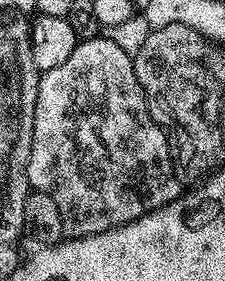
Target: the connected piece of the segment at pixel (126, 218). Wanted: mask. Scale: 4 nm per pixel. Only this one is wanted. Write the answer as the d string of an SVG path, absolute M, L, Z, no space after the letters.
M99 35L87 41L79 41L76 51L72 51L72 55L68 55L67 61L60 63L60 67L52 67L52 71L39 76L36 115L32 127L32 155L28 163L28 179L30 180L31 190L47 193L52 195L52 199L56 199L56 207L60 207L60 219L64 223L64 234L70 239L96 235L121 225L127 225L144 215L157 213L160 207L173 205L174 201L182 196L184 186L179 181L178 176L174 174L174 161L170 157L170 144L166 138L166 132L152 119L146 96L136 79L133 56L129 52L126 54L116 42L109 41L105 35Z

